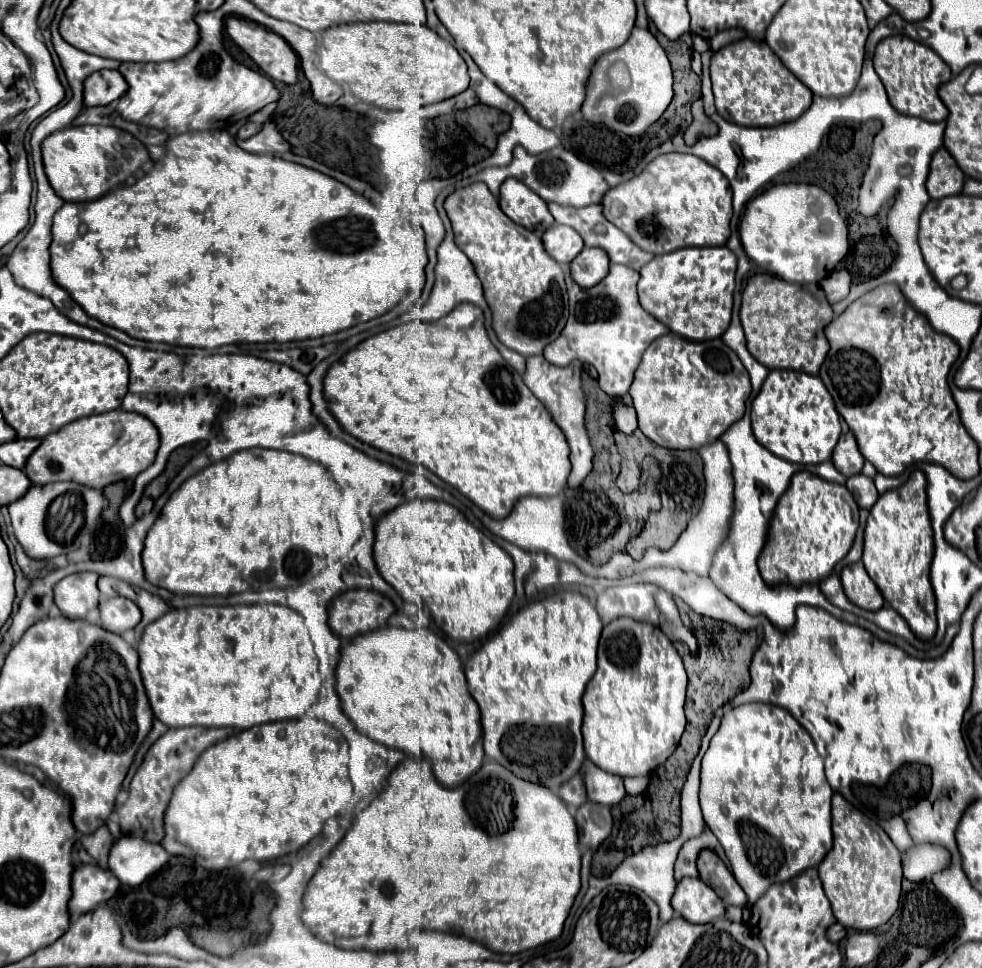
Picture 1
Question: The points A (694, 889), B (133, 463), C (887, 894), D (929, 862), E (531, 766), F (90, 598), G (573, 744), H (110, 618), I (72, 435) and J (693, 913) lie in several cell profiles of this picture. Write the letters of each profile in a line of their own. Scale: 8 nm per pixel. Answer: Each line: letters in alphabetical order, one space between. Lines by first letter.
A J
B I
C
D
E G
F
H

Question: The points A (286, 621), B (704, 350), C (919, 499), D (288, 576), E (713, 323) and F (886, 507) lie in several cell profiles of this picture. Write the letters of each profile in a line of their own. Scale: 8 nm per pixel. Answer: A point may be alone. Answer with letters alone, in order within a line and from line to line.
A
B
C F
D
E

